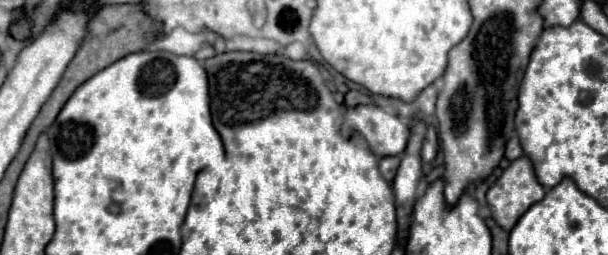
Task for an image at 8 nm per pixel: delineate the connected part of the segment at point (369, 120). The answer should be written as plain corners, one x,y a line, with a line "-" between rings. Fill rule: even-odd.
356,106
346,112
344,134
360,132
376,156
402,154
410,136
410,128
394,114
378,106

